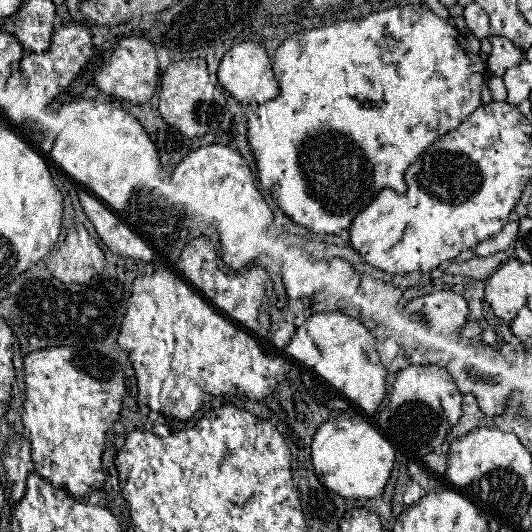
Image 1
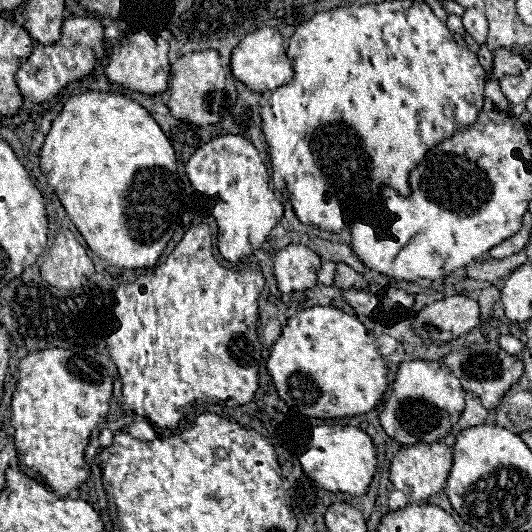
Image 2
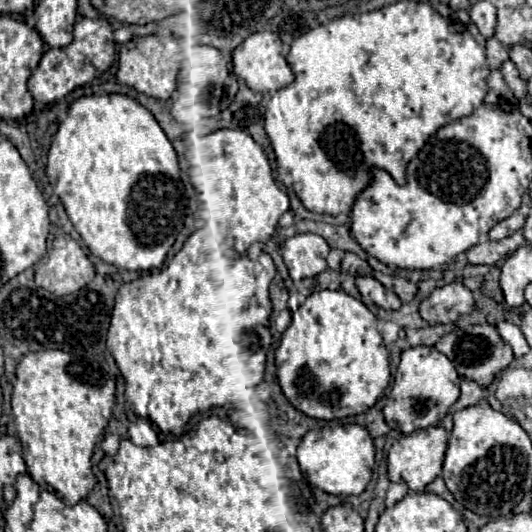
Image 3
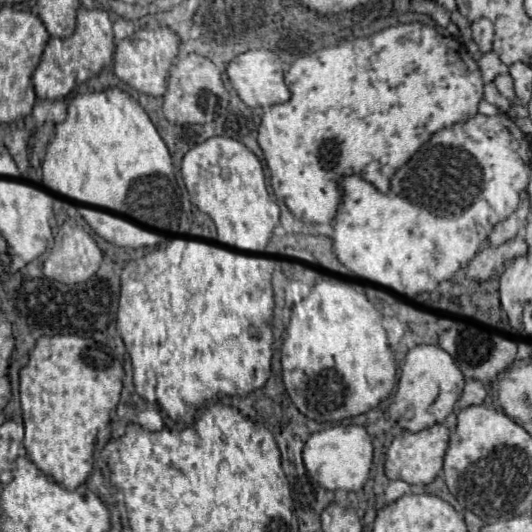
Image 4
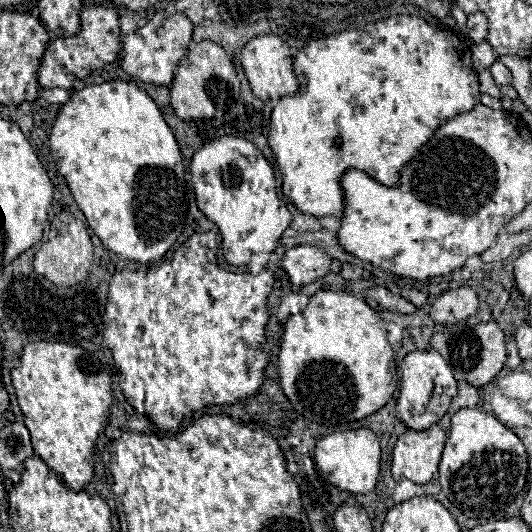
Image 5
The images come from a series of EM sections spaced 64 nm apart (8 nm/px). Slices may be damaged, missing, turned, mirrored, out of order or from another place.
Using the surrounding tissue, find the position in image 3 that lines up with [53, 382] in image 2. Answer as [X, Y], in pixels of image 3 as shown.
[51, 387]

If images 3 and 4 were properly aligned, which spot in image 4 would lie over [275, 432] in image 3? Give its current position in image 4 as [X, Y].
[282, 430]

